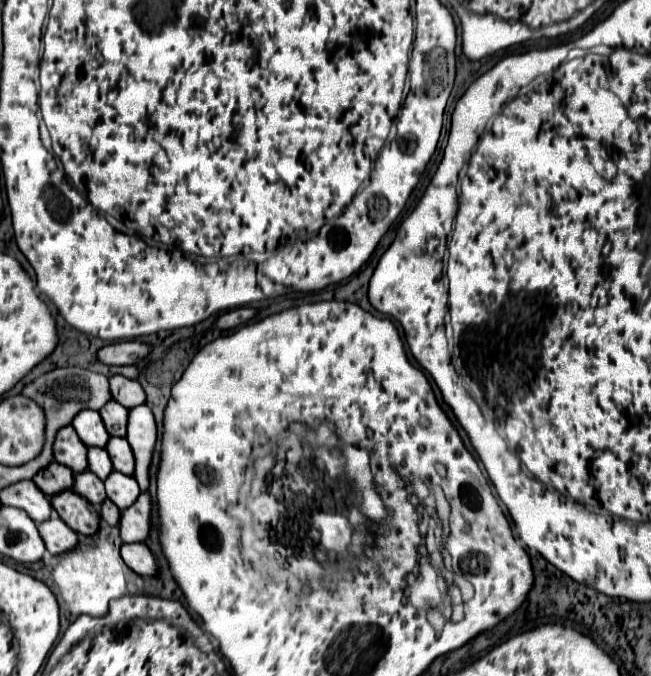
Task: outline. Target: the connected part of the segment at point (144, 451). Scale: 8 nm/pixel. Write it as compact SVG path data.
M146 404L130 408L126 440L132 446L132 452L136 458L134 478L140 490L144 492L148 488L148 466L152 460L154 444L156 444L156 422L152 416L152 410Z

